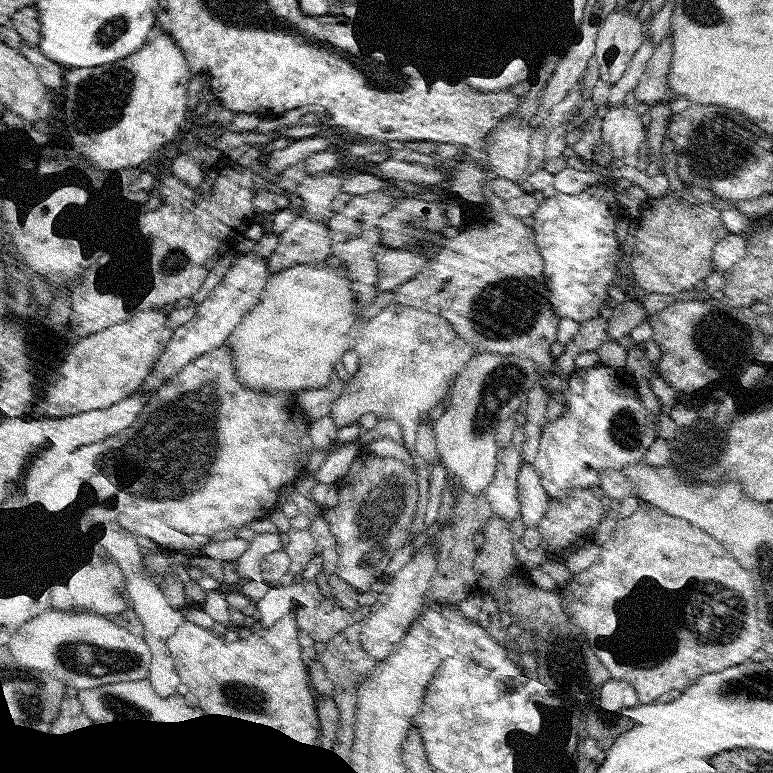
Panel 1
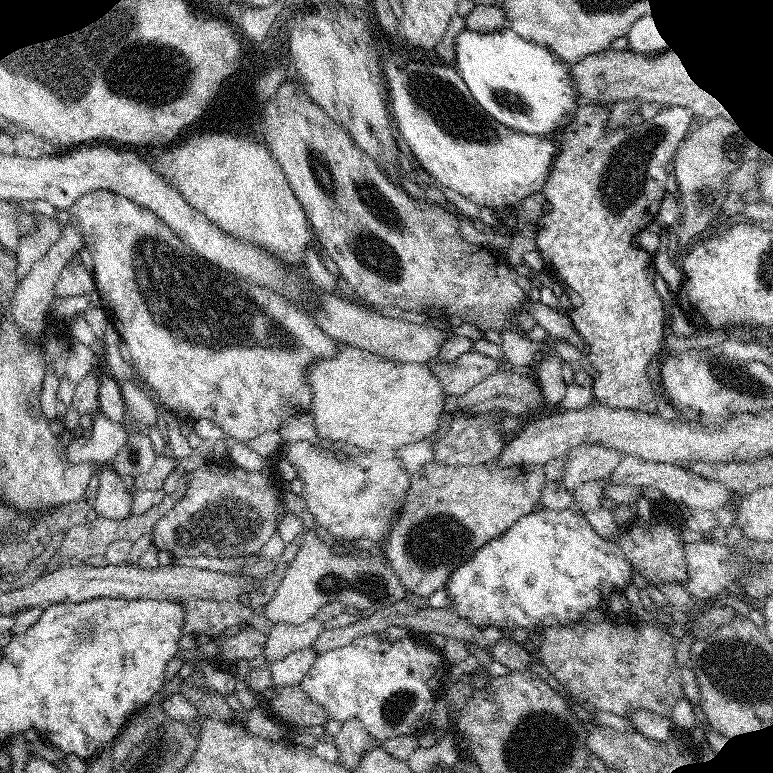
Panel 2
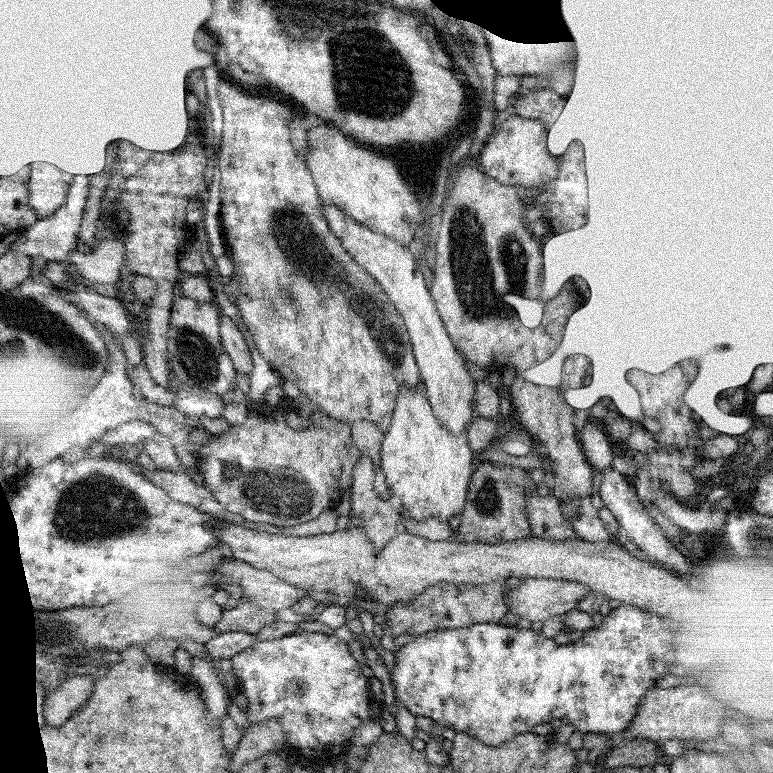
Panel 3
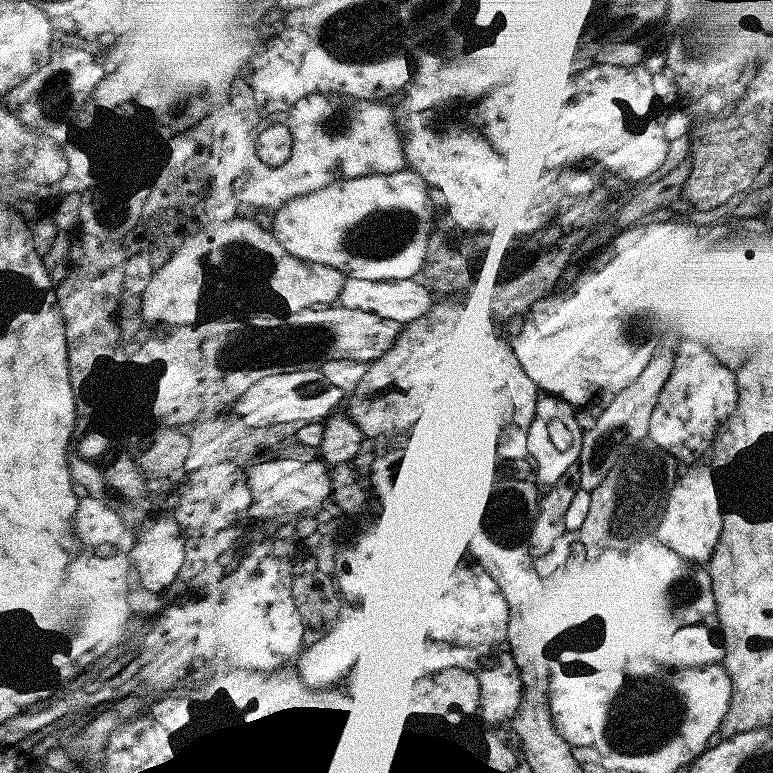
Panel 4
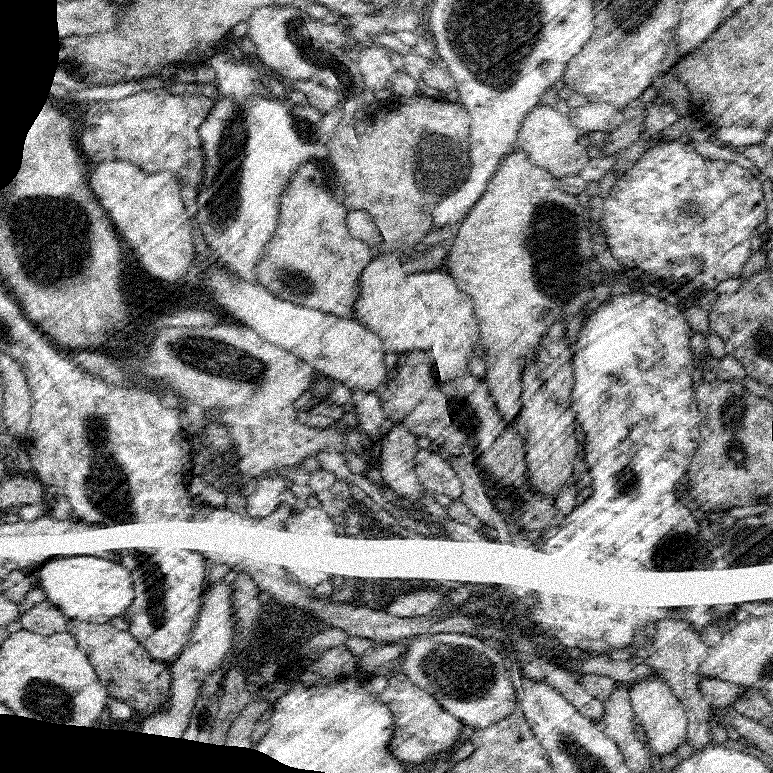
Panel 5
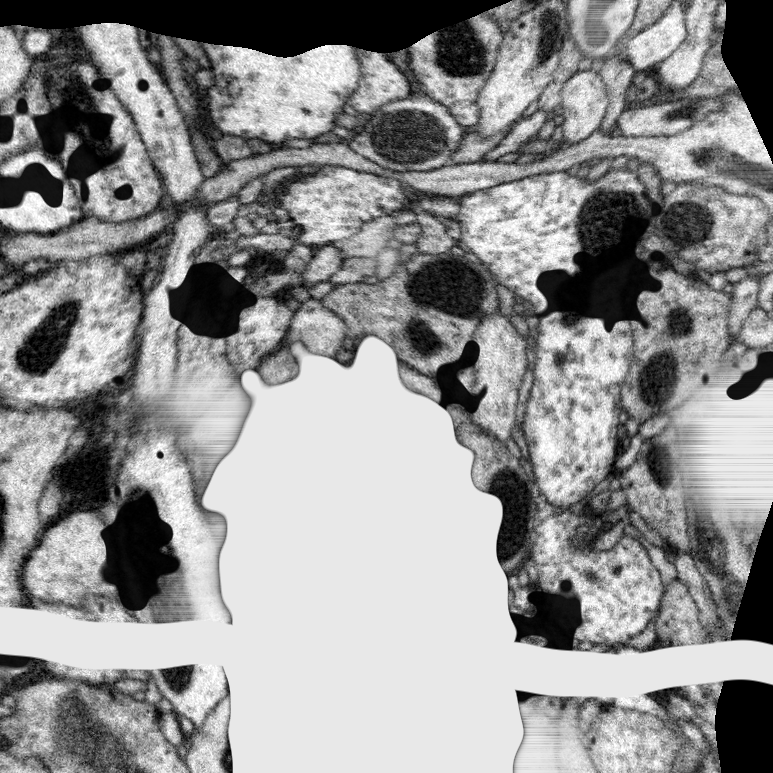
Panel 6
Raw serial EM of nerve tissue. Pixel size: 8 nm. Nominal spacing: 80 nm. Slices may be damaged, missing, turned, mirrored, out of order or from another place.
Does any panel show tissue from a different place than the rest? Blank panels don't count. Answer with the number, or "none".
4

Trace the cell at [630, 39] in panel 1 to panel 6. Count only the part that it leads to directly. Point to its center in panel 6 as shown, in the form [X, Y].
[585, 106]

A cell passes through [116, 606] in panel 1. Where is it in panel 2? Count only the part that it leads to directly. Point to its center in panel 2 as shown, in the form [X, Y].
[9, 223]

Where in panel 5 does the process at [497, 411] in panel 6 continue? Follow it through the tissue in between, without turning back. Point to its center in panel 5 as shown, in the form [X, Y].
[552, 449]

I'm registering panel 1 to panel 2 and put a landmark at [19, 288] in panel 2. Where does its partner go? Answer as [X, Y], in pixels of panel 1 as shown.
[144, 618]

